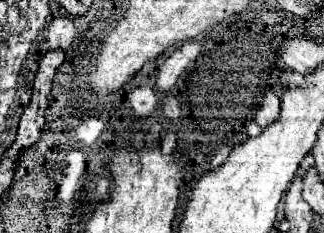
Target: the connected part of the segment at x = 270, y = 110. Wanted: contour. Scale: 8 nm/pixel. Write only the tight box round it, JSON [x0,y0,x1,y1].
[254,90,280,129]

